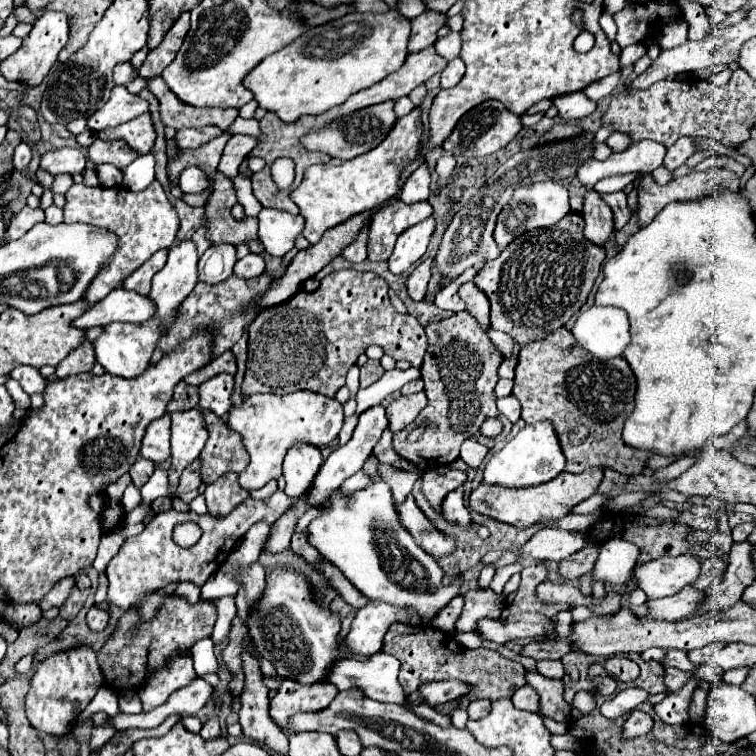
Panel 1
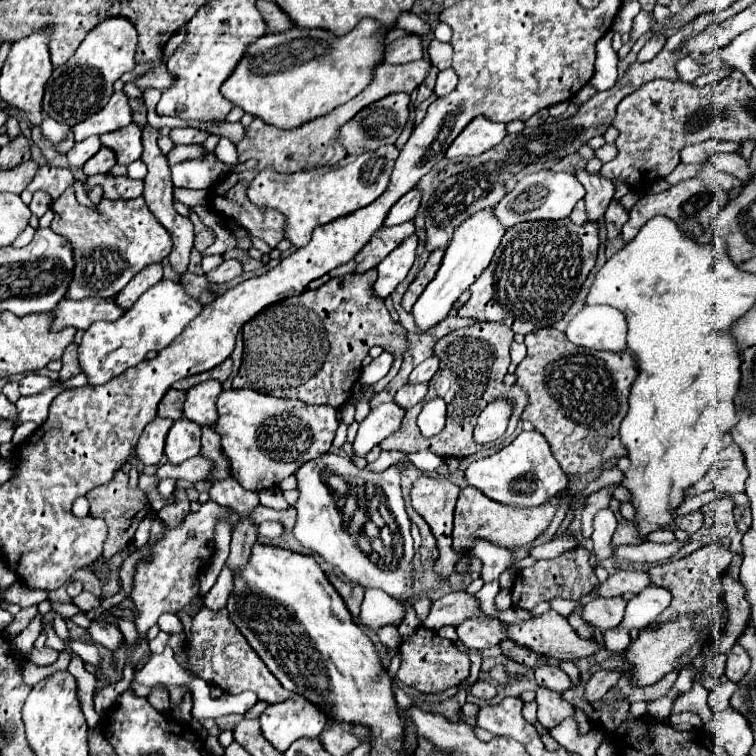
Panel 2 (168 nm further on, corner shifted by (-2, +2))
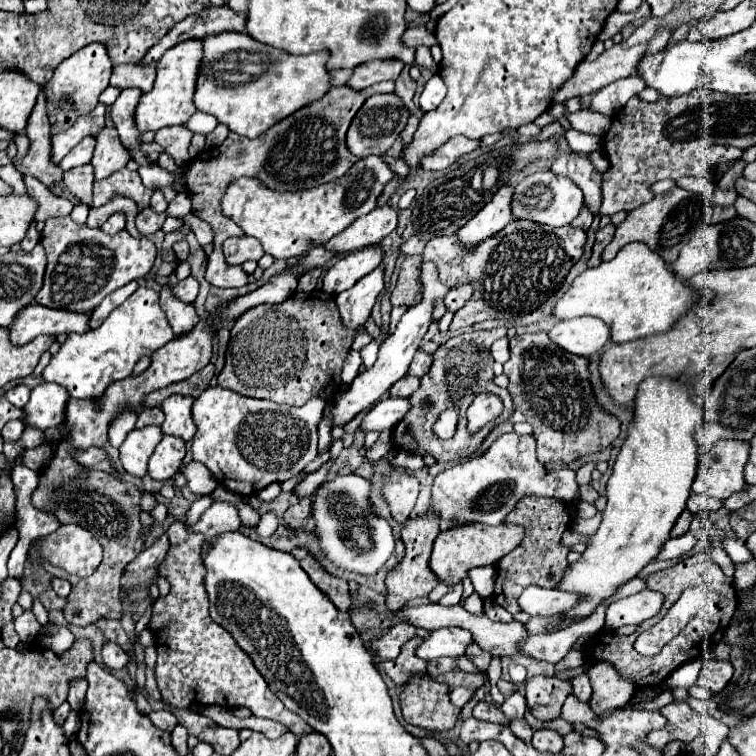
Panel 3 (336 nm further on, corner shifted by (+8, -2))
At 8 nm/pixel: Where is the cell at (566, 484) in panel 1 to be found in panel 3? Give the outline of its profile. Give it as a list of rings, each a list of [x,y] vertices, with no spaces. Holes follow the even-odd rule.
[[[461,525],[457,529],[447,529],[445,533],[439,533],[433,545],[433,555],[431,555],[431,569],[433,573],[447,585],[459,583],[469,569],[473,567],[483,567],[483,565],[493,565],[507,553],[511,553],[519,543],[521,537],[525,535],[525,529],[521,525]]]

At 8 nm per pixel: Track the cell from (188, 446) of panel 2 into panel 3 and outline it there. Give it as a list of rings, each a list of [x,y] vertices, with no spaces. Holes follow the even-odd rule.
[[[163,437],[149,459],[149,477],[159,481],[171,479],[179,471],[185,453],[185,441],[181,441],[179,437]]]

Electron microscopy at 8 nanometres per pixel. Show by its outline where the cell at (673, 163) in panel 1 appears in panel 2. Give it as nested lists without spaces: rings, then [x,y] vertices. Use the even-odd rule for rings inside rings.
[[[703,141],[697,145],[687,145],[681,151],[681,161],[683,163],[705,163],[713,153],[737,153],[739,143],[733,141]]]

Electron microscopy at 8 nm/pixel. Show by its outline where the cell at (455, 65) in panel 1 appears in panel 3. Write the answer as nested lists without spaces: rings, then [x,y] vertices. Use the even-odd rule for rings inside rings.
[[[433,75],[433,77],[429,79],[429,83],[425,85],[423,93],[421,93],[421,99],[419,99],[421,109],[423,109],[423,111],[437,109],[439,103],[443,101],[443,97],[445,97],[445,83],[441,81],[439,75]]]

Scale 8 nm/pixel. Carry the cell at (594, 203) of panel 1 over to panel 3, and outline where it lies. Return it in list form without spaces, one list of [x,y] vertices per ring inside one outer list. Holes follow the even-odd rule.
[[[561,155],[551,165],[553,173],[559,173],[563,177],[569,177],[585,195],[585,207],[597,215],[597,209],[601,207],[601,173],[593,169],[589,159],[577,157],[577,155]]]

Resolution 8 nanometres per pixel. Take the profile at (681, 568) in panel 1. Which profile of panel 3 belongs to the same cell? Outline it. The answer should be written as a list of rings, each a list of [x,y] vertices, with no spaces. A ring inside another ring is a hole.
[[[531,585],[519,597],[521,611],[529,615],[555,615],[581,603],[579,593],[565,593],[561,589],[545,589]]]

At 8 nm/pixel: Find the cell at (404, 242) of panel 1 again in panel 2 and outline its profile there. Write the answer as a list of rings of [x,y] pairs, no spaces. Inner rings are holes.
[[[417,235],[407,237],[397,249],[393,249],[387,259],[383,259],[377,265],[377,281],[373,285],[375,297],[389,297],[395,287],[407,277],[413,261],[415,261],[415,247],[417,247]]]

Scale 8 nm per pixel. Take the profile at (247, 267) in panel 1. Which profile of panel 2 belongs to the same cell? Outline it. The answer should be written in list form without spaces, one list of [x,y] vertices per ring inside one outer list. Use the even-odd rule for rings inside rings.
[[[229,259],[229,261],[223,261],[219,267],[215,267],[213,271],[209,271],[205,277],[207,277],[209,283],[219,285],[219,283],[225,283],[225,281],[231,281],[231,279],[239,277],[241,273],[243,273],[241,263],[235,261],[235,259]]]

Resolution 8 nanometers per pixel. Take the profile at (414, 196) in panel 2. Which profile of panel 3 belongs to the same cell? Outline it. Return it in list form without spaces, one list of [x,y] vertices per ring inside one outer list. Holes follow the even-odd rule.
[[[385,205],[385,207],[373,209],[365,217],[359,217],[353,225],[349,225],[349,229],[345,229],[345,233],[339,233],[337,237],[329,239],[327,249],[349,253],[353,249],[361,249],[361,247],[379,243],[395,227],[397,227],[397,211]]]

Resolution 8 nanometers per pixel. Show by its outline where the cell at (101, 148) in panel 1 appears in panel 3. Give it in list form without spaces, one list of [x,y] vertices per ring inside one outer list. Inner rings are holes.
[[[91,163],[65,171],[63,181],[79,201],[91,205],[91,189],[93,189],[93,165]]]

